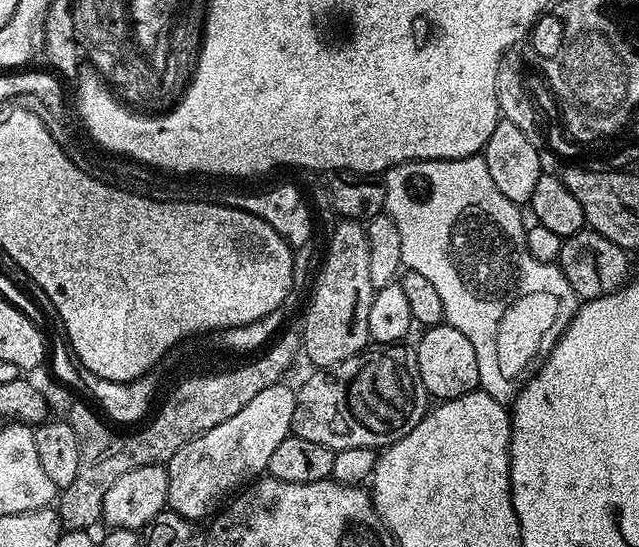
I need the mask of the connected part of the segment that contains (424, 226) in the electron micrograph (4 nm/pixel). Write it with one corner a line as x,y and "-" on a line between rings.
472,155
466,159
421,159
421,171
391,173
388,170
384,172
383,182
385,184
385,211
395,221
395,229
399,229
402,264
408,270
427,277
427,281
431,281
432,287
439,289
439,298
443,301
445,322
451,324
455,329
459,329
459,333
464,333
467,336
467,341
471,341
471,346
475,349
475,357
477,357
479,364
480,390
495,397
495,401
506,405
512,404
523,383
521,374
529,366
532,368
538,362
542,352
552,351
554,343
569,328
573,314
577,312
579,300
571,289
567,277
563,277
561,268
557,266
556,262
544,263
543,260
536,259
529,252
529,243
525,240
525,223
521,220
522,208
507,197
503,197
503,193
499,193
499,188
495,185
495,181
491,181
491,173
487,170
487,165
481,155

